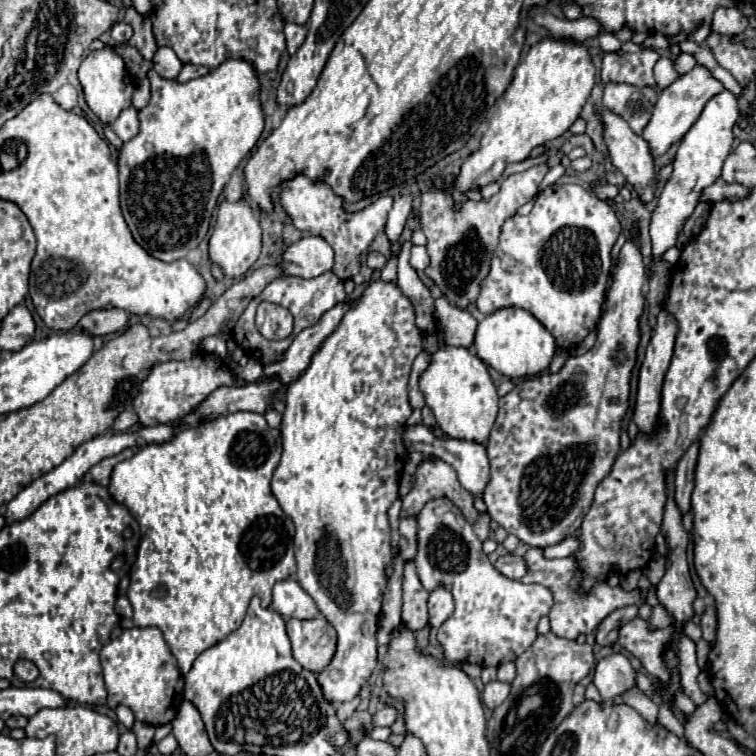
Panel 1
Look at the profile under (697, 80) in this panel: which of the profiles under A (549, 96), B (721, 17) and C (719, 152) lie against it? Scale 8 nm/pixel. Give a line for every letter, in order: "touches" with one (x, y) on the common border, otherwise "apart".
A: apart
B: apart
C: touches (699, 115)

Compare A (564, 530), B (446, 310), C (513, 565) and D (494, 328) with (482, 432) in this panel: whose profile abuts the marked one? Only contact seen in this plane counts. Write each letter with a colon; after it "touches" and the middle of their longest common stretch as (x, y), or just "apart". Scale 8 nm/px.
A: touches (494, 421)
B: touches (456, 345)
C: apart
D: touches (481, 360)

